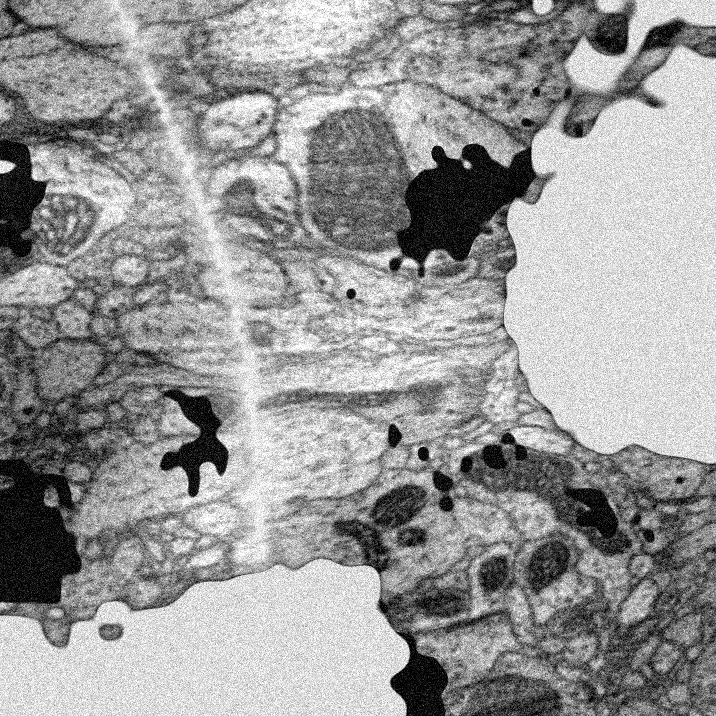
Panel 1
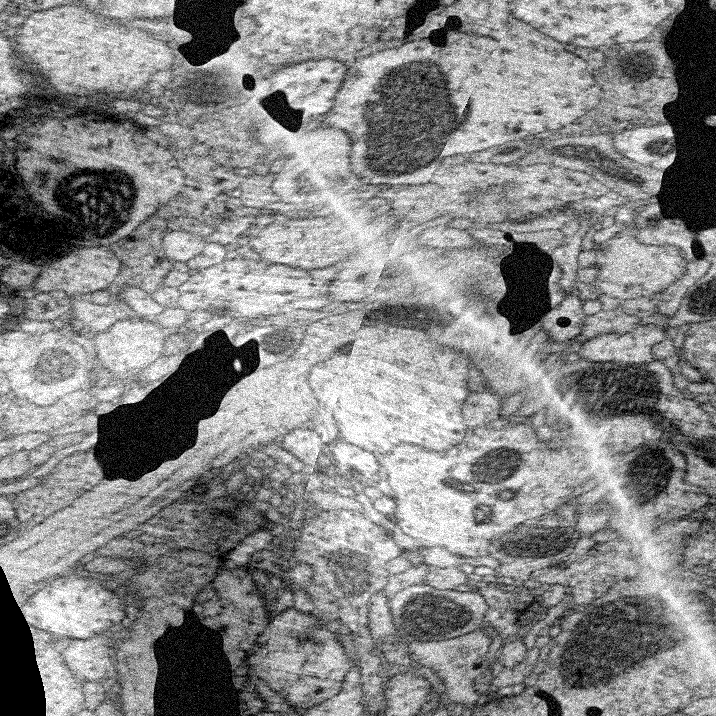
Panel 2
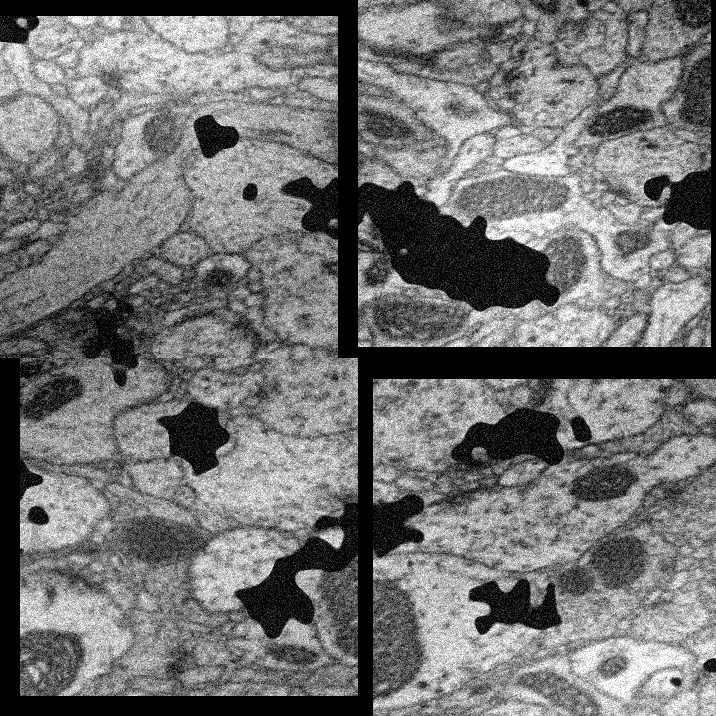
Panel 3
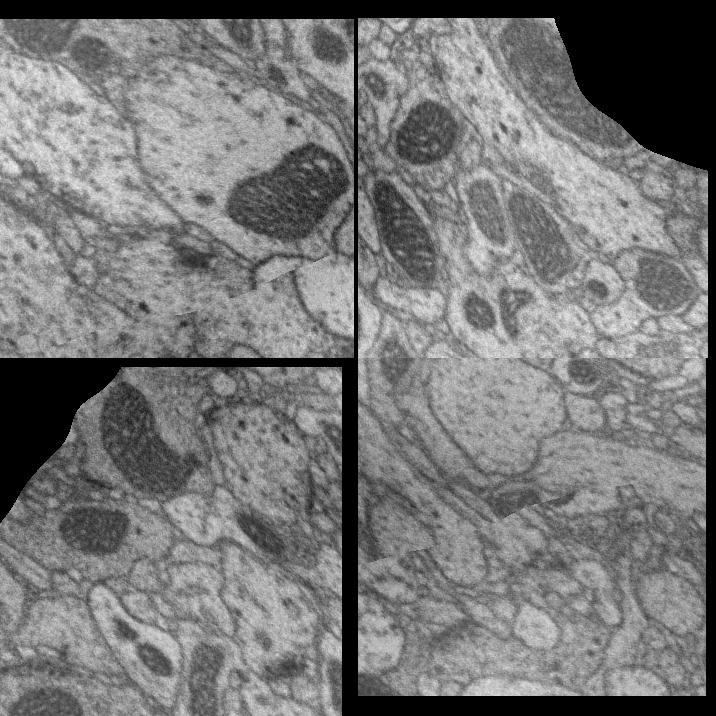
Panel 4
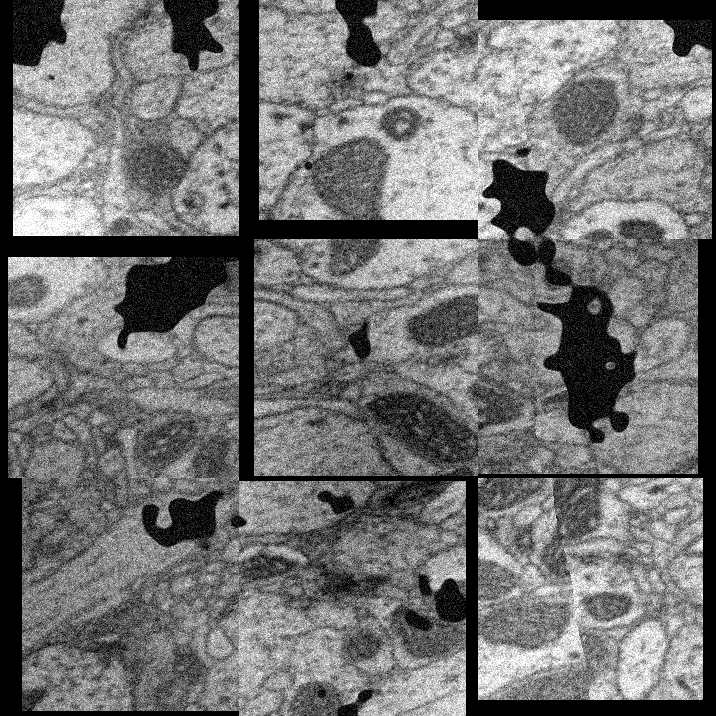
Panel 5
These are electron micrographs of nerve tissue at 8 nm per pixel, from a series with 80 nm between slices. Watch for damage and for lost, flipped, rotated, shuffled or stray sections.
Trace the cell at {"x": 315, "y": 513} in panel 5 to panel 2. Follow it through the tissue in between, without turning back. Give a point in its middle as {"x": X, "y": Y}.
{"x": 373, "y": 385}

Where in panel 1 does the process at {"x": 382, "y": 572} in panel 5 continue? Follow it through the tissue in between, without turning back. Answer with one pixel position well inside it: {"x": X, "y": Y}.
{"x": 426, "y": 527}

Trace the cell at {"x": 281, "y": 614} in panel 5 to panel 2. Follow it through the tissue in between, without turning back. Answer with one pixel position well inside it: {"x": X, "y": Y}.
{"x": 348, "y": 553}

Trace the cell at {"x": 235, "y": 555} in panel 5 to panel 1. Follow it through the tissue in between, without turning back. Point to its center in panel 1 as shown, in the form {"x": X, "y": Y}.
{"x": 218, "y": 519}

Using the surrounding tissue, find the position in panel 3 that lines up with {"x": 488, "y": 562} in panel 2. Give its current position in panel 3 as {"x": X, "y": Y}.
{"x": 368, "y": 337}

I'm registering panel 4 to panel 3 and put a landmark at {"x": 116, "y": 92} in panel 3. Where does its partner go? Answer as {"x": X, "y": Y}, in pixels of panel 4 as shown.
{"x": 564, "y": 548}

